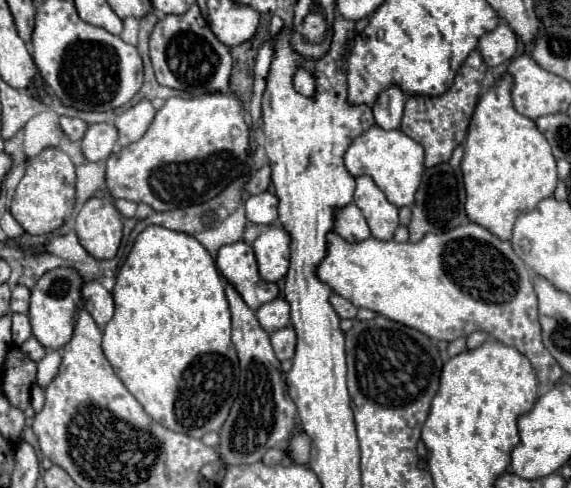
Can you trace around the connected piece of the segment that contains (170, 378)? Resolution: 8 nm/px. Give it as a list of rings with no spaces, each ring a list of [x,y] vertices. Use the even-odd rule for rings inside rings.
[[[147,226],[117,272],[113,300],[115,314],[103,328],[103,354],[143,410],[155,422],[191,438],[221,430],[237,398],[239,360],[231,342],[231,312],[223,278],[209,252],[191,234]]]

